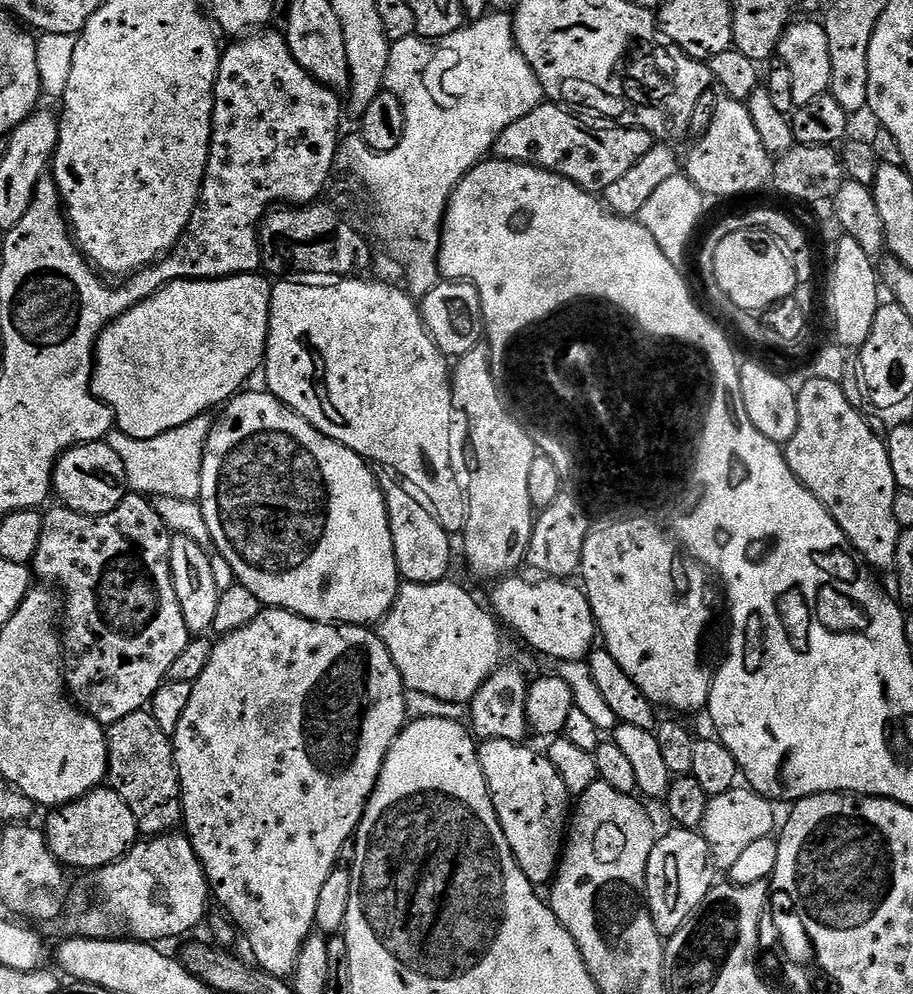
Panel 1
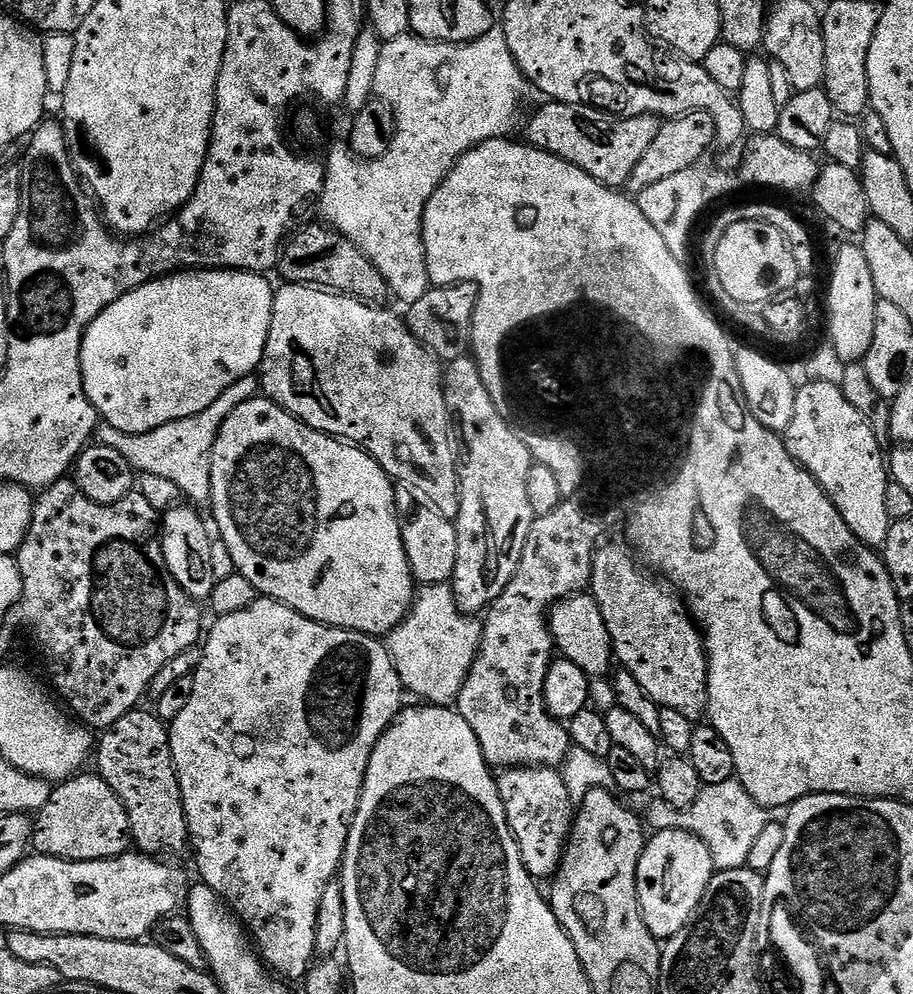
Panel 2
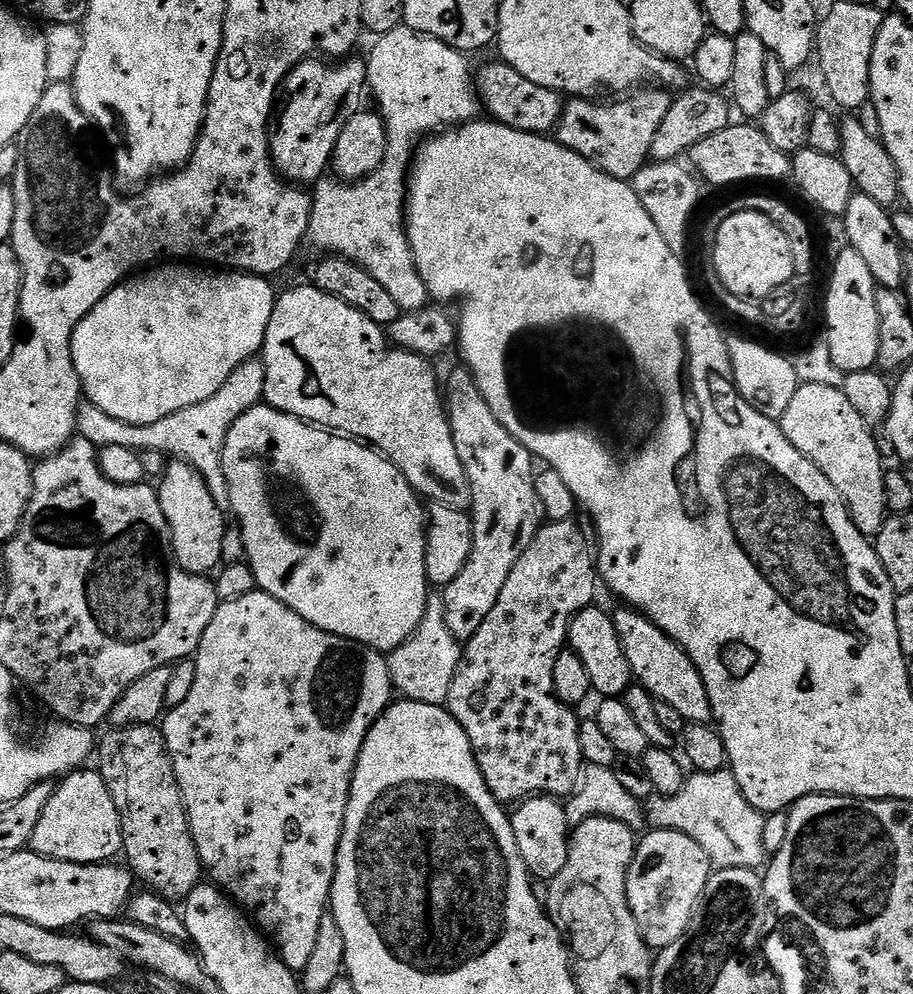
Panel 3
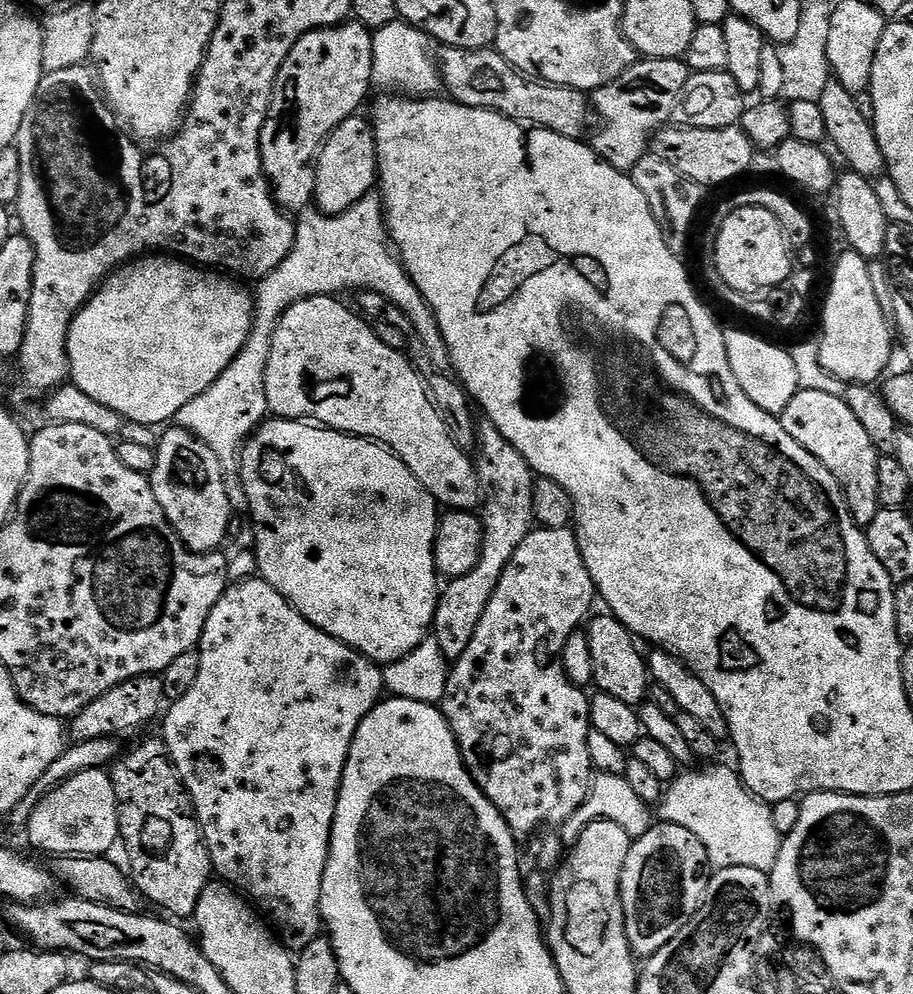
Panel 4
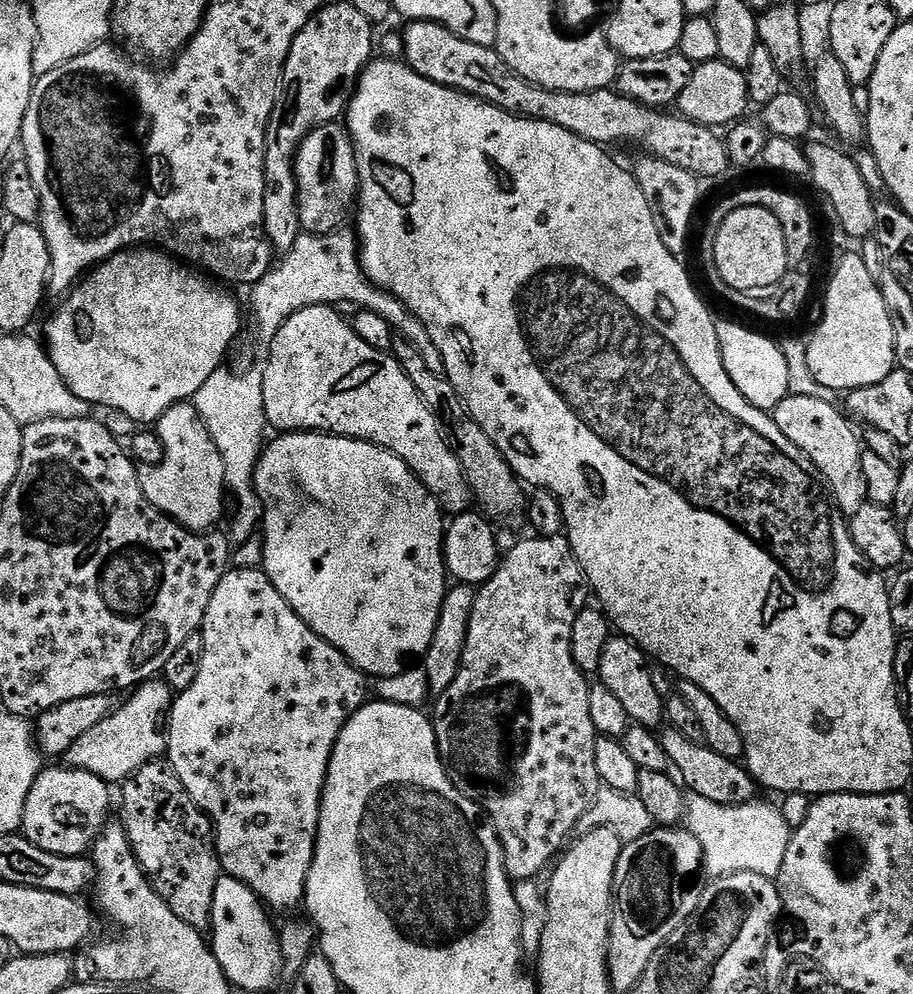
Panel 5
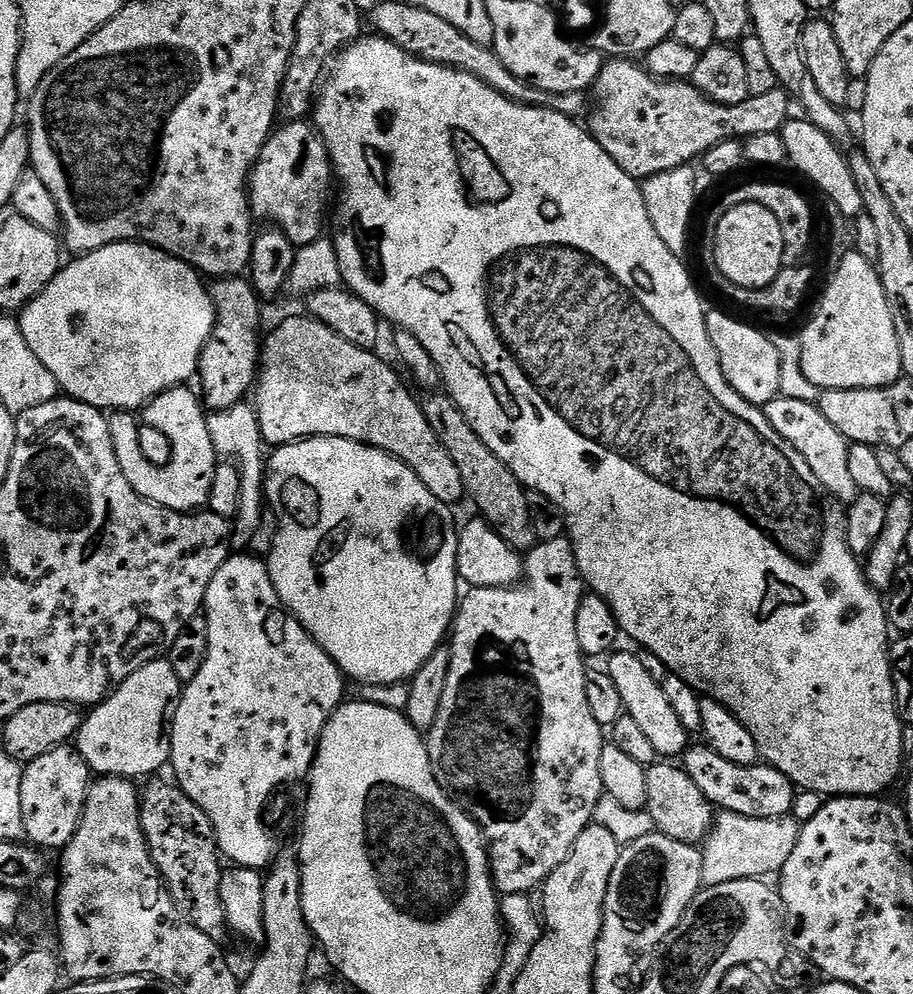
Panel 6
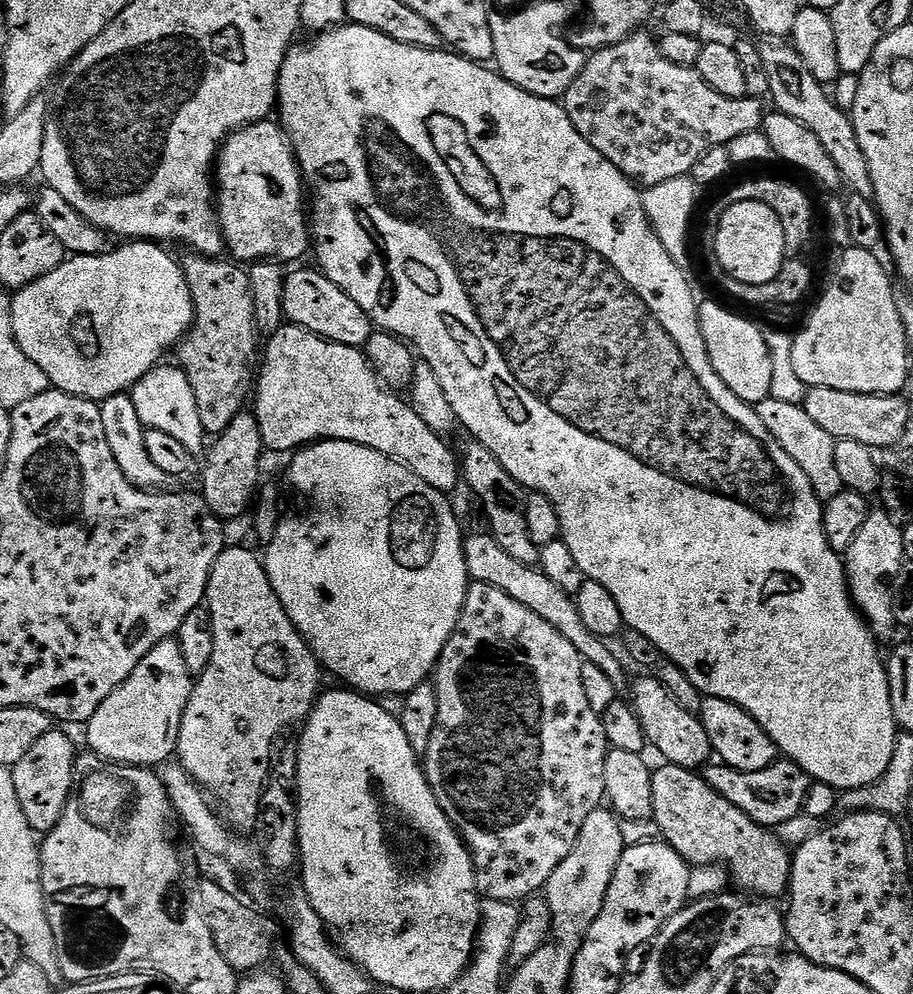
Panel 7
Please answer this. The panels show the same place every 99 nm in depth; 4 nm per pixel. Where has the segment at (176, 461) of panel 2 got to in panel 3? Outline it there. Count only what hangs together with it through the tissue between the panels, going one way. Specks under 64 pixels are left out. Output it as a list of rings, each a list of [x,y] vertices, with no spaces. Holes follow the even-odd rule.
[[[253,358],[238,366],[234,374],[230,374],[230,378],[222,382],[222,390],[206,398],[206,402],[186,406],[186,410],[178,410],[153,424],[136,428],[133,424],[127,424],[118,418],[110,418],[110,414],[106,414],[106,410],[102,410],[96,404],[84,402],[81,403],[79,416],[76,417],[76,426],[79,435],[95,444],[97,449],[106,446],[126,446],[137,450],[153,448],[156,452],[165,452],[168,458],[187,460],[203,473],[205,480],[215,482],[222,476],[220,459],[230,426],[234,426],[234,422],[238,422],[238,418],[246,414],[246,410],[255,408],[264,400],[265,386],[266,366],[263,359]]]

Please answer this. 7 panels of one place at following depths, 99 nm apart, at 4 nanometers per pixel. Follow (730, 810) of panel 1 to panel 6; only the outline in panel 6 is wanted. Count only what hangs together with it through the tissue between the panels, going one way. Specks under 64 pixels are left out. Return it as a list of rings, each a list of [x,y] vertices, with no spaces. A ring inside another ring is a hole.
[[[720,812],[713,819],[712,831],[702,844],[702,885],[722,886],[722,882],[755,880],[779,874],[790,859],[794,846],[798,846],[801,825],[791,816],[780,820],[746,818],[742,814]]]

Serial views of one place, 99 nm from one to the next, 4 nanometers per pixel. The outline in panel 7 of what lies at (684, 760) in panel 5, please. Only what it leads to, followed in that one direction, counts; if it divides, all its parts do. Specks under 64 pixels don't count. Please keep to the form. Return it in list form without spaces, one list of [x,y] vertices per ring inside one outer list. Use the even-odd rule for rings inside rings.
[[[787,758],[777,759],[776,763],[766,766],[766,770],[753,772],[734,770],[725,764],[712,762],[703,769],[702,775],[711,788],[718,790],[718,794],[726,798],[726,802],[738,806],[742,814],[769,830],[790,822],[790,818],[803,813],[806,794],[814,783],[812,777],[806,774],[806,770],[802,770],[802,766]]]

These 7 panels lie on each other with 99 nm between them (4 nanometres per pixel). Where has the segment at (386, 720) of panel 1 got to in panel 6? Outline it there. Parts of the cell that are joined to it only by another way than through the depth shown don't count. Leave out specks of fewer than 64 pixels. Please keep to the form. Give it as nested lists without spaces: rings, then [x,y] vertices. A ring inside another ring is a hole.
[[[232,554],[228,560],[210,578],[210,586],[206,590],[202,615],[208,619],[208,649],[206,650],[206,662],[202,662],[202,670],[198,670],[198,678],[183,685],[178,703],[170,716],[170,735],[172,738],[172,758],[170,769],[176,777],[175,783],[196,803],[210,818],[212,829],[216,835],[216,847],[225,861],[231,862],[237,868],[255,868],[257,870],[267,869],[268,865],[276,859],[278,845],[272,837],[270,829],[264,825],[266,821],[266,809],[270,801],[281,791],[283,784],[296,784],[307,777],[312,769],[312,763],[316,757],[316,747],[320,744],[320,735],[330,722],[330,718],[336,713],[336,709],[345,703],[344,684],[346,677],[340,668],[314,642],[314,638],[302,627],[296,619],[284,608],[284,604],[278,598],[274,590],[274,582],[270,582],[268,565],[263,559],[251,554]]]

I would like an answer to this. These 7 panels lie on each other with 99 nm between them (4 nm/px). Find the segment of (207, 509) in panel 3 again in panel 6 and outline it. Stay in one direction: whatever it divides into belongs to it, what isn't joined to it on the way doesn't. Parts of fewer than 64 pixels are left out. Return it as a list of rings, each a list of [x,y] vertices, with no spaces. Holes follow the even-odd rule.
[[[191,387],[171,388],[155,396],[142,409],[143,423],[152,428],[162,430],[166,438],[170,438],[172,461],[166,466],[154,466],[142,454],[139,445],[140,422],[133,413],[120,410],[108,416],[110,438],[117,455],[118,466],[122,466],[122,474],[126,474],[126,482],[134,486],[134,490],[144,500],[169,508],[175,512],[195,512],[203,509],[210,498],[210,486],[214,486],[214,474],[218,457],[214,450],[214,442],[210,442],[208,416],[201,397],[191,392]]]

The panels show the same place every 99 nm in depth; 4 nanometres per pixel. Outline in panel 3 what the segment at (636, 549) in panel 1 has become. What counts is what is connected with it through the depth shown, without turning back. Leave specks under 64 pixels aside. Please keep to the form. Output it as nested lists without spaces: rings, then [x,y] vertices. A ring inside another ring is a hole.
[[[620,606],[614,612],[618,638],[622,642],[622,650],[626,650],[626,662],[630,662],[632,675],[655,699],[674,706],[678,714],[689,724],[712,724],[712,707],[710,694],[706,694],[706,686],[702,682],[702,674],[694,666],[694,662],[676,641],[643,612],[631,606]]]

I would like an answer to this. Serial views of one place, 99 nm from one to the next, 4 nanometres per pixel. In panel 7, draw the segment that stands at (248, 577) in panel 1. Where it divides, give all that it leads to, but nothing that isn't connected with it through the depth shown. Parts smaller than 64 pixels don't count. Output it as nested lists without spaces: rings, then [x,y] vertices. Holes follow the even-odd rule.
[[[347,438],[313,442],[301,447],[292,458],[292,465],[288,468],[288,513],[285,516],[283,513],[279,517],[272,543],[267,545],[265,551],[268,553],[263,553],[262,556],[264,569],[270,578],[270,586],[274,594],[278,594],[278,602],[282,602],[290,622],[294,622],[302,638],[312,648],[316,659],[327,671],[329,668],[340,679],[337,681],[372,698],[386,694],[405,697],[410,690],[414,690],[414,686],[425,683],[433,675],[450,634],[454,634],[458,626],[458,618],[466,602],[470,583],[464,557],[466,536],[465,533],[460,533],[460,520],[456,517],[451,502],[448,501],[451,499],[445,493],[434,490],[434,486],[422,482],[418,474],[414,474],[411,468],[400,461]]]

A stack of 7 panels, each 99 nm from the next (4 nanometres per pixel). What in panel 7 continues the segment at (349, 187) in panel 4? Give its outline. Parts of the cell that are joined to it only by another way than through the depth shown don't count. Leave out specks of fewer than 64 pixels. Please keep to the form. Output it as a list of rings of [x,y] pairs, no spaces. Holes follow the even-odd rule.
[[[275,119],[259,120],[257,124],[248,124],[245,128],[239,128],[233,132],[220,146],[220,151],[214,165],[214,188],[218,193],[218,215],[220,217],[220,228],[224,231],[224,242],[227,251],[233,252],[235,259],[240,262],[271,261],[275,258],[280,262],[286,260],[300,260],[310,252],[310,220],[306,215],[306,185],[304,177],[300,175],[300,163],[296,160],[296,149],[288,138],[288,133]]]

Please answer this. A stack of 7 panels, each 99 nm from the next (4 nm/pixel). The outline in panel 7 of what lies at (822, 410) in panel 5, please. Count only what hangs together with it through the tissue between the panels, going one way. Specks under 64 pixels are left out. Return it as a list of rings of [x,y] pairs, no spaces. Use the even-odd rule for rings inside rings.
[[[769,398],[758,402],[754,407],[758,418],[762,418],[762,426],[766,426],[770,434],[774,434],[778,446],[782,446],[782,450],[786,450],[786,454],[790,454],[790,458],[798,462],[798,467],[804,471],[806,478],[810,478],[820,501],[827,502],[834,498],[834,494],[845,491],[842,478],[838,475],[838,466],[834,462],[834,446],[837,440],[811,420],[803,404],[778,402]]]

